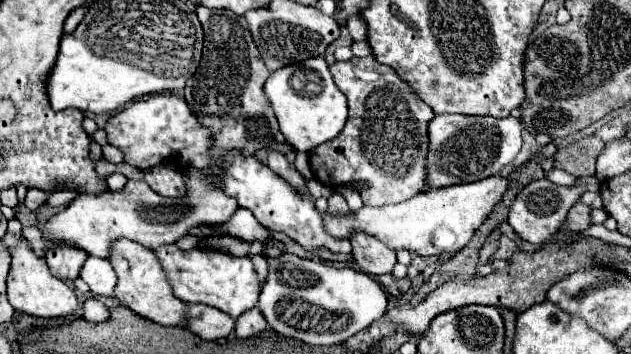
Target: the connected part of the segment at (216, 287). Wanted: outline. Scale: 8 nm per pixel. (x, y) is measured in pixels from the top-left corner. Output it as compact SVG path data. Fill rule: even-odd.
M174 243L154 247L152 251L160 261L162 269L166 271L174 297L178 297L184 303L210 305L228 313L232 319L238 319L238 315L242 315L244 311L252 309L258 303L258 295L262 287L258 285L256 271L248 257L234 257L210 247L208 249L194 247L190 251L182 251Z

